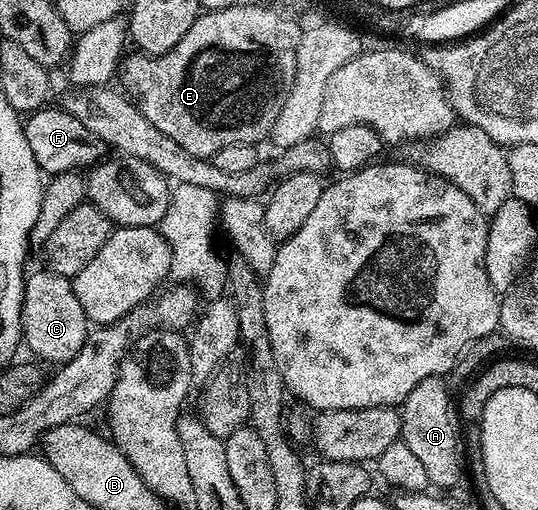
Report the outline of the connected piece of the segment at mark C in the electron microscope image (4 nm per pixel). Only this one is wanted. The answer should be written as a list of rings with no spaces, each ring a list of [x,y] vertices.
[[[47,271],[29,272],[24,282],[20,328],[26,349],[28,345],[34,356],[41,357],[36,359],[63,363],[82,351],[82,343],[90,332],[90,322],[82,311],[82,303],[78,303],[78,295],[74,295],[69,278]]]

